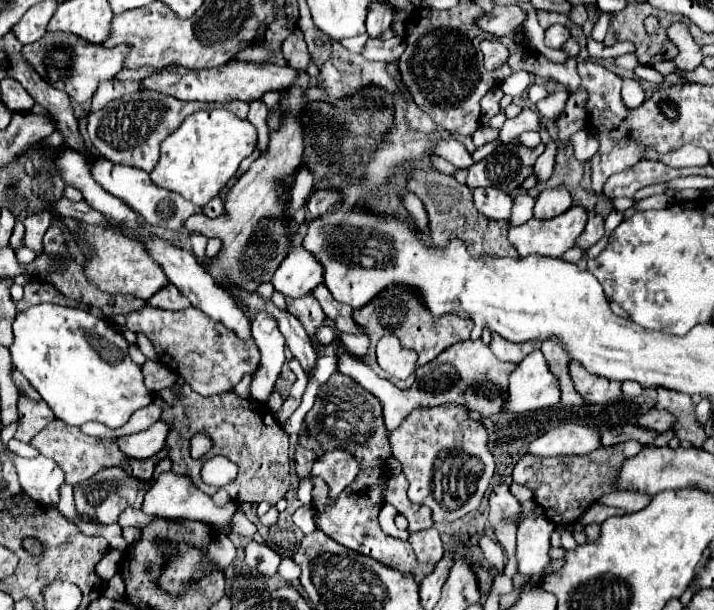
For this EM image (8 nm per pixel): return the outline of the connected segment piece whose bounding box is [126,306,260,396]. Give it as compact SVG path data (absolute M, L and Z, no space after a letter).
M146 306L140 312L132 312L126 326L132 332L142 332L154 344L160 362L176 374L180 372L186 384L200 396L214 396L232 390L244 374L254 372L260 364L260 350L254 338L240 342L240 338L236 338L236 334L232 334L232 330L228 330L222 322L208 318L194 306L176 312Z

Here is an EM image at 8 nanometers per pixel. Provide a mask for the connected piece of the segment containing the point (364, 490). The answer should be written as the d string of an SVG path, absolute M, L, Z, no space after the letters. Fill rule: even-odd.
M342 384L342 388L344 388L342 392L334 392L334 390L326 390L324 386L324 392L318 394L314 408L306 414L304 424L308 428L308 434L312 434L312 438L316 438L316 442L324 446L324 452L342 448L348 454L356 456L360 460L360 472L354 478L354 482L338 494L336 500L330 500L326 496L326 490L322 490L322 482L312 480L314 482L312 506L316 510L314 522L328 536L338 534L334 540L340 542L342 546L346 548L352 546L350 550L370 556L404 574L412 574L412 578L422 582L424 576L432 572L434 564L420 566L420 562L416 562L416 554L410 542L384 534L376 520L378 510L384 504L384 488L388 480L388 458L392 456L380 400L374 398L374 394L368 394L368 390L364 390L360 384L356 384L356 394L348 394L348 388L352 390L352 384Z

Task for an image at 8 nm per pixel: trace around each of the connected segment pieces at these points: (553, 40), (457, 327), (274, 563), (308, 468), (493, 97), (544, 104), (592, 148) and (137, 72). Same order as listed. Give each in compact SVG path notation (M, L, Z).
M554 24L554 26L550 26L550 28L546 30L546 38L544 38L544 42L546 42L546 46L560 50L562 44L564 44L568 38L570 38L568 28L562 26L562 24Z
M394 286L386 292L382 292L376 300L372 300L368 306L360 308L360 310L354 310L354 322L362 328L362 332L370 338L370 346L368 346L368 352L366 356L358 356L360 362L364 362L366 366L370 366L380 378L386 378L390 382L394 382L400 390L408 390L414 382L414 374L408 376L406 380L398 382L394 380L392 376L388 376L376 362L376 354L374 354L374 346L376 342L382 338L382 336L388 336L388 334L394 334L402 348L410 348L418 354L418 362L416 366L424 366L426 362L434 360L440 352L444 352L448 346L456 344L456 342L462 342L462 340L468 340L470 338L470 332L472 332L472 322L470 320L462 320L458 316L442 316L442 318L434 318L428 310L424 310L424 306L420 306L418 298L408 292L408 290L400 290L400 286Z
M252 540L245 548L245 562L251 569L258 570L264 576L274 576L280 564L280 555L269 546Z
M298 448L298 454L296 454L296 474L298 478L310 478L312 480L312 464L316 462L316 454L312 454L312 450L304 450L304 448Z
M500 88L490 90L490 92L482 98L482 102L480 102L480 106L482 106L482 124L488 124L490 118L500 112L500 106L498 106L500 98L502 98L502 90L500 90Z
M556 90L556 92L552 92L548 98L540 100L540 102L536 104L536 108L538 108L538 112L540 112L544 118L556 120L564 110L568 97L569 93L566 92L566 90Z
M583 129L570 137L571 145L574 150L574 156L580 162L584 163L597 152L599 143L593 134Z
M148 67L137 69L124 68L123 70L120 70L114 78L116 78L116 80L142 80L152 75L156 70L157 69Z

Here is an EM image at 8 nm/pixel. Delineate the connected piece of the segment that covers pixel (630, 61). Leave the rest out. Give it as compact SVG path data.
M636 52L634 54L624 54L624 56L618 56L616 58L616 66L618 68L624 68L624 70L636 70L640 66L638 58L636 58Z

